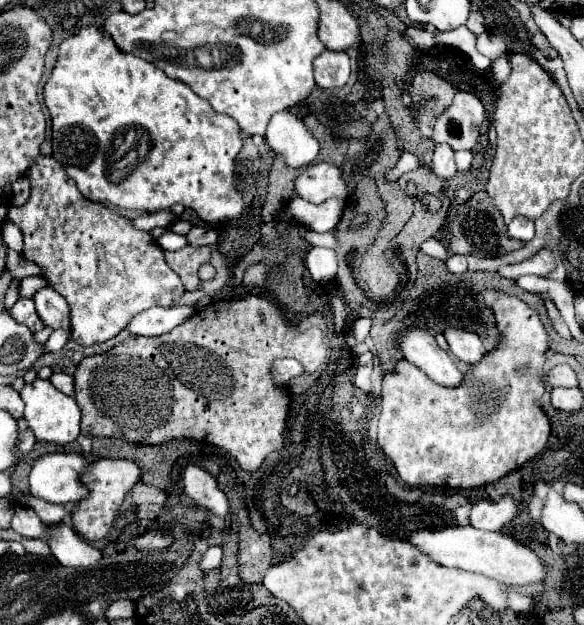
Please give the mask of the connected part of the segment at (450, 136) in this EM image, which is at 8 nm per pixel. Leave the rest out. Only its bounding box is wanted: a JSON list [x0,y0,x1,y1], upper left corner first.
[433,92,487,150]

